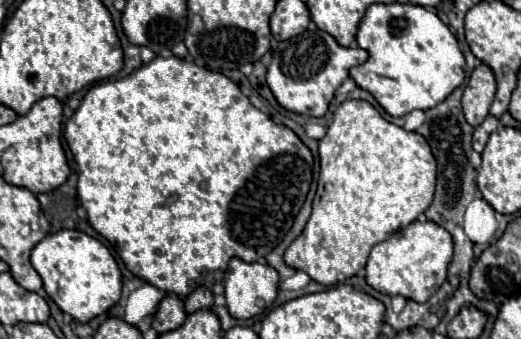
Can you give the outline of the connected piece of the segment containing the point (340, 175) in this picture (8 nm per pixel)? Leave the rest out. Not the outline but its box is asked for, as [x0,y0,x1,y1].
[284,100,436,286]

